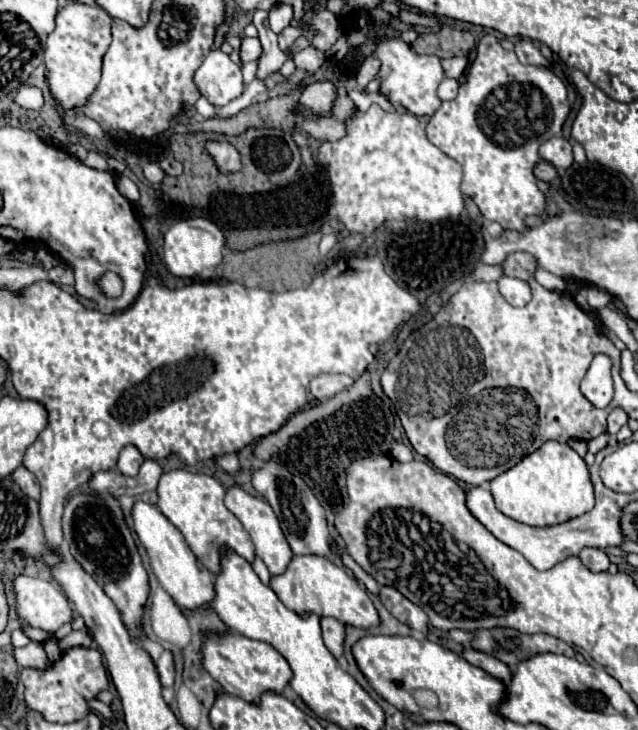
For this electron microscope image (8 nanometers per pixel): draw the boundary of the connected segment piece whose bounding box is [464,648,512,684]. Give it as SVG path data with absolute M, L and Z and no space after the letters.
M466 648L466 650L464 650L464 658L466 658L470 664L486 670L490 676L502 680L504 684L508 684L508 676L512 676L512 670L510 670L504 662L496 660L494 656L488 656L488 654L476 652L476 650L472 650L472 648Z

